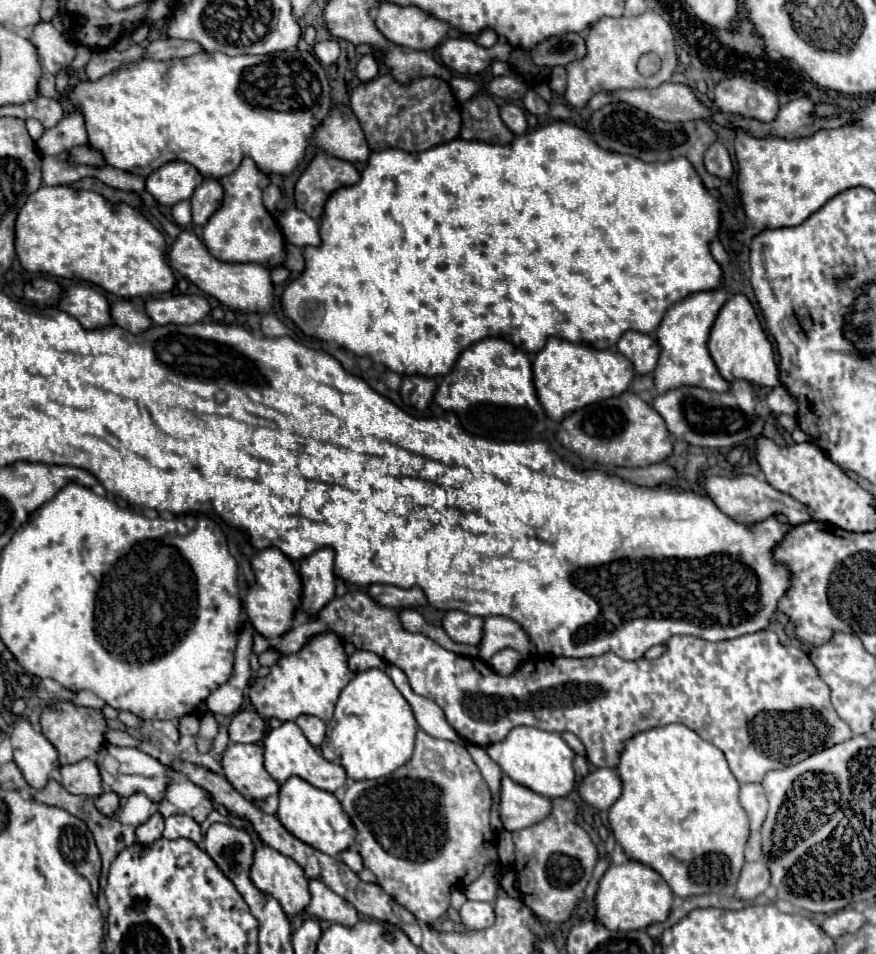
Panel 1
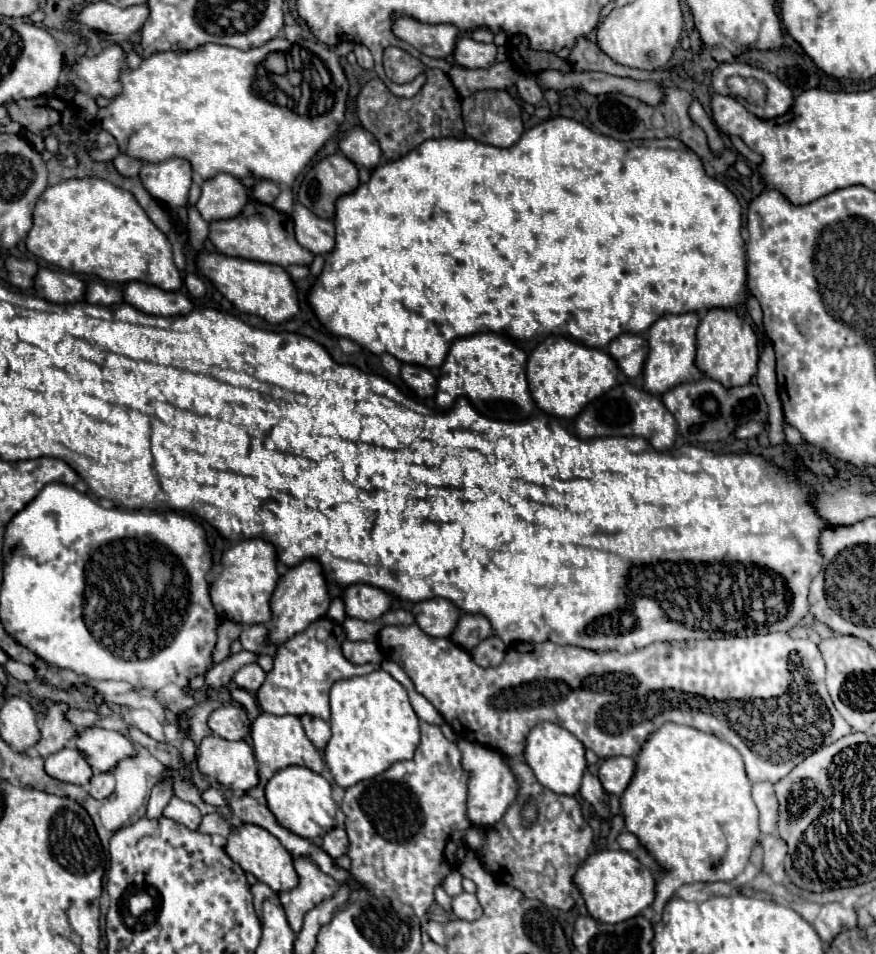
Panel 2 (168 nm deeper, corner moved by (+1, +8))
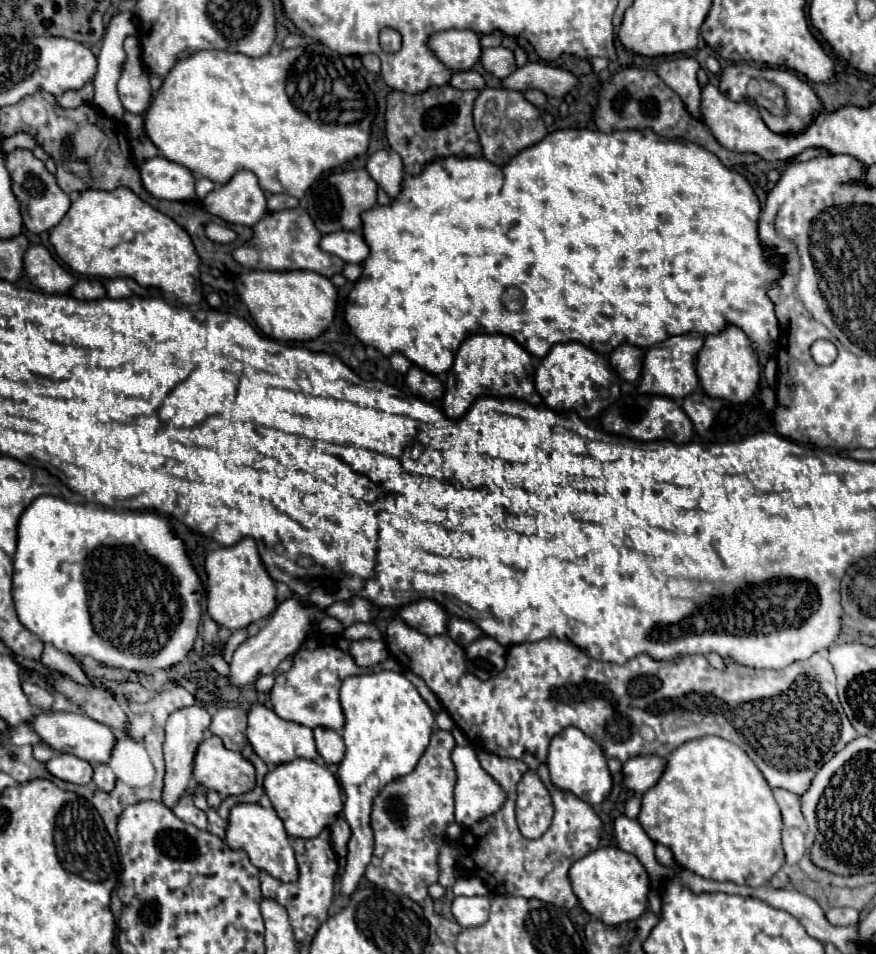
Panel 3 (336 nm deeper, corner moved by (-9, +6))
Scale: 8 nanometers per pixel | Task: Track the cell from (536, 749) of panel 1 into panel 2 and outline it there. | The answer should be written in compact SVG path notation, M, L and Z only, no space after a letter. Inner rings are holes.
M538 723L528 735L524 761L532 767L536 779L550 791L560 793L560 795L578 795L582 775L588 769L584 751L586 751L584 745L564 727L556 723Z

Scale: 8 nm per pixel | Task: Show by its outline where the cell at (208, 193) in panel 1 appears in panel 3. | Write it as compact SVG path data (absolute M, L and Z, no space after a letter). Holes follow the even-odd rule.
M252 171L236 173L204 199L204 209L232 225L252 227L266 213L266 197Z

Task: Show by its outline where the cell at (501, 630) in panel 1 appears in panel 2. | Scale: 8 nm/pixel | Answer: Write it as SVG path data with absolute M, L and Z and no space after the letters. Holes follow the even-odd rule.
M462 613L454 631L452 631L452 635L450 635L450 639L454 643L458 643L458 647L470 651L482 639L486 639L490 635L494 635L494 633L492 633L492 627L490 627L490 623L484 615L466 615L466 613Z

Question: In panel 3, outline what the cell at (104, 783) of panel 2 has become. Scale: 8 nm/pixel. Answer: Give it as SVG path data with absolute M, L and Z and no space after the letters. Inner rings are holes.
M96 765L96 767L94 767L94 777L92 777L92 781L96 783L96 787L98 787L100 791L110 793L110 791L114 789L114 785L116 785L116 775L114 775L114 771L112 771L108 765Z

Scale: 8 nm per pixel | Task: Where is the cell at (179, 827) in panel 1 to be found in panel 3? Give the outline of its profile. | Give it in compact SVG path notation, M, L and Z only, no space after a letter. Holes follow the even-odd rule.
M182 797L172 811L174 811L176 817L180 817L180 819L186 821L186 823L196 825L198 829L206 829L206 825L208 825L206 813L204 813L202 809L198 809L198 807L192 803L190 797Z

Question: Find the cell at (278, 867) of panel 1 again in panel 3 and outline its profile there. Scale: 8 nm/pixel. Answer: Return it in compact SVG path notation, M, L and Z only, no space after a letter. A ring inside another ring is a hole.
M252 803L236 805L230 811L226 843L234 851L244 849L248 853L252 865L256 865L260 871L266 871L284 883L298 879L298 863L294 859L294 849L290 845L286 831L284 831L284 825L274 809L264 809L260 805L252 805Z

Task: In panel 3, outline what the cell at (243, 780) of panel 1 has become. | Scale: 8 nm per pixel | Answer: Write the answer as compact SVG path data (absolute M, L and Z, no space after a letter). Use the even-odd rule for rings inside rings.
M212 735L208 739L204 739L196 751L196 759L194 759L194 779L198 783L202 783L206 789L214 789L218 791L222 797L228 795L242 795L248 793L256 787L256 769L254 765L238 751L230 751L224 747L224 743L220 741L220 737Z

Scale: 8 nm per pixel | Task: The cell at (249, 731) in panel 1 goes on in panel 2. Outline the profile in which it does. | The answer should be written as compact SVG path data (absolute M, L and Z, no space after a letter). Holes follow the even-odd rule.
M224 705L210 713L208 727L214 735L228 739L228 741L240 741L248 737L250 721L246 717L246 711L236 705Z

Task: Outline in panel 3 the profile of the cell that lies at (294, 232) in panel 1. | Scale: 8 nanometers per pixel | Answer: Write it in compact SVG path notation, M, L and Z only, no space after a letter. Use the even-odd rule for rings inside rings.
M336 231L322 235L320 249L340 257L346 263L362 263L368 257L368 245L364 243L362 233L358 231Z

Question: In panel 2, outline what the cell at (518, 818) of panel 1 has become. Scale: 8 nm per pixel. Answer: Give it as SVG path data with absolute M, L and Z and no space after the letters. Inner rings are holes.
M456 741L460 753L462 753L462 767L464 771L468 771L470 779L468 779L468 801L466 801L466 815L470 819L472 825L476 827L488 827L494 825L498 819L502 819L502 815L506 813L508 805L516 799L516 791L518 791L518 783L512 775L512 771L508 769L508 765L504 763L504 757L494 751L488 749L480 743L470 743L470 741Z

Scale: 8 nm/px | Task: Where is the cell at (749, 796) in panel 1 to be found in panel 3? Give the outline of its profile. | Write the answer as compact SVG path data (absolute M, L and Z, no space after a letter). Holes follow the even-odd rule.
M774 789L774 799L782 811L784 827L798 827L804 829L804 817L800 813L800 803L794 793L788 793L786 789Z

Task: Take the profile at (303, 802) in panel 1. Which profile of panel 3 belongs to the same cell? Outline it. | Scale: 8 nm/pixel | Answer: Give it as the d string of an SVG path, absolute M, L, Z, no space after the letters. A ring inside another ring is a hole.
M296 759L288 765L274 767L264 779L264 791L270 797L290 837L316 837L326 827L332 827L342 813L340 785L336 777L328 771L328 767L316 761Z

